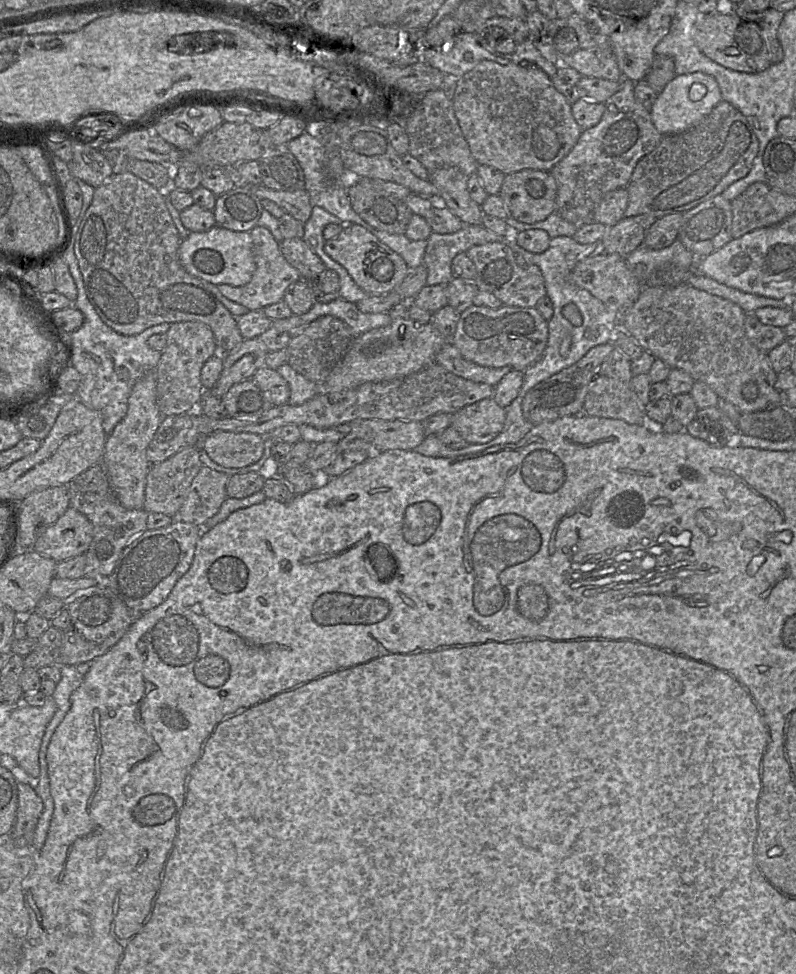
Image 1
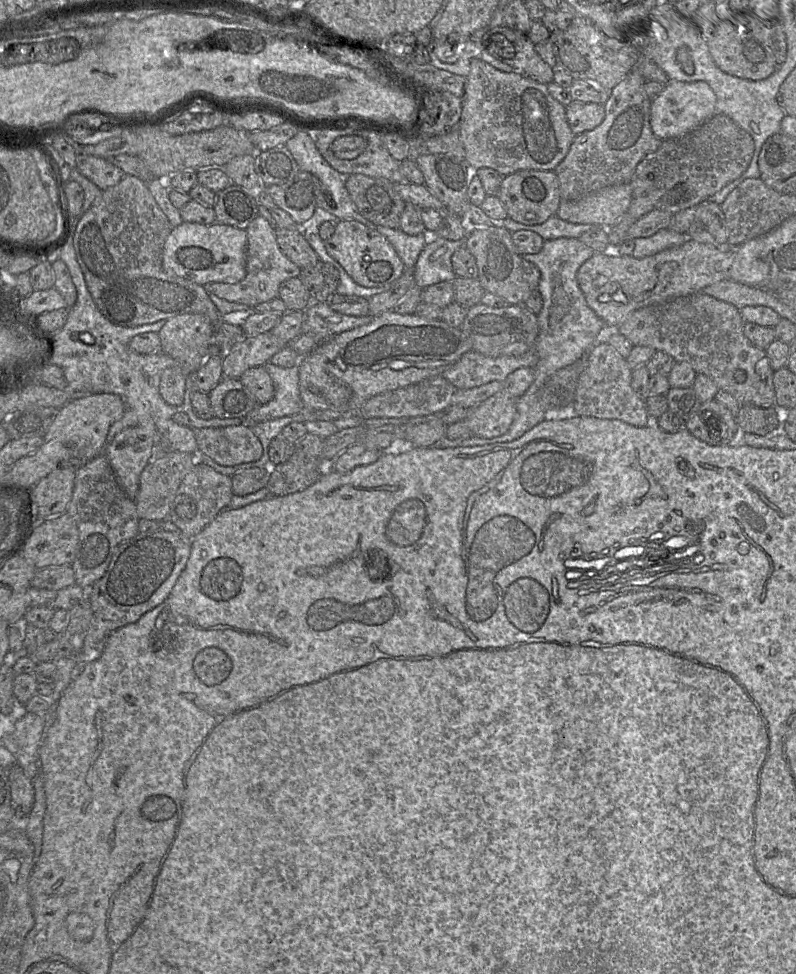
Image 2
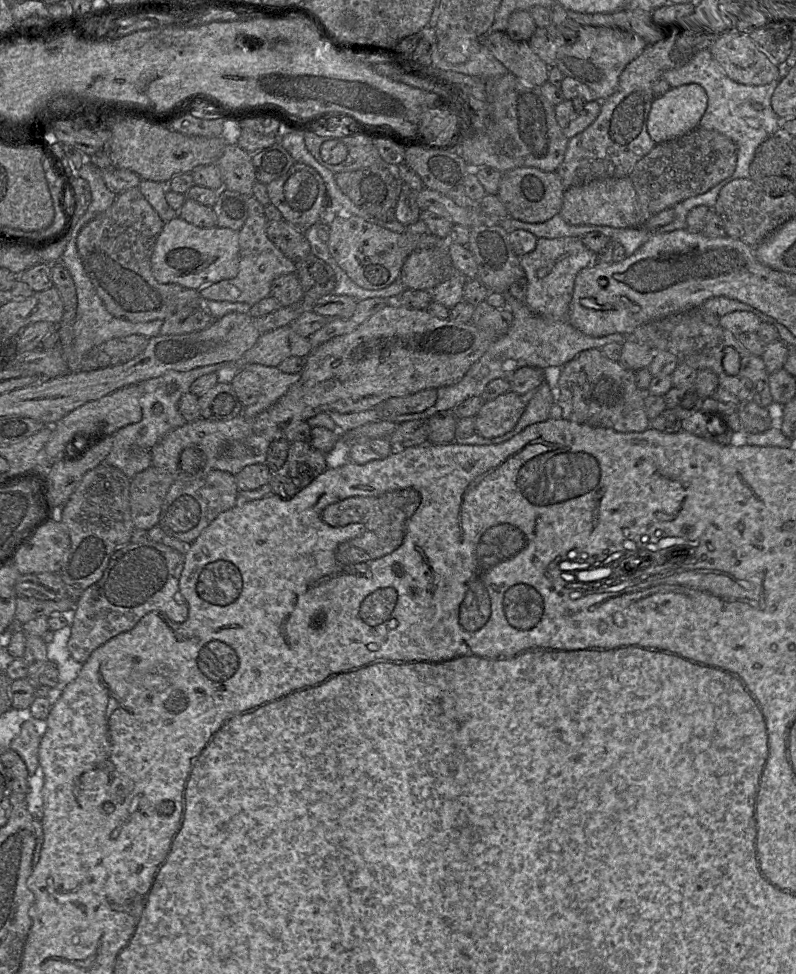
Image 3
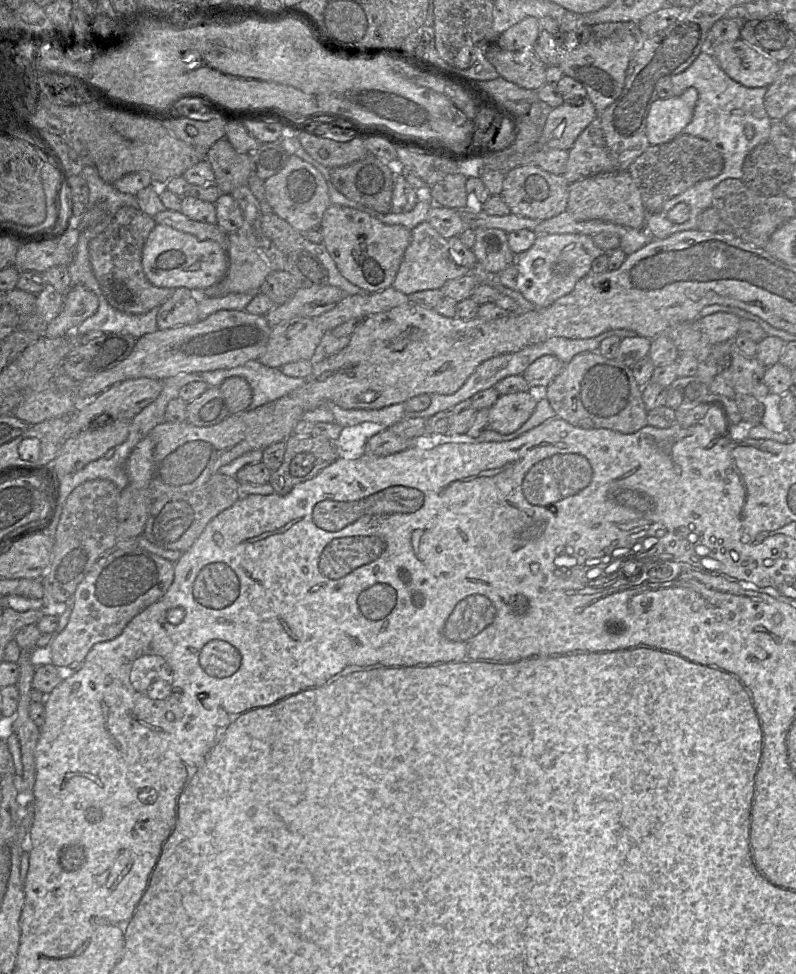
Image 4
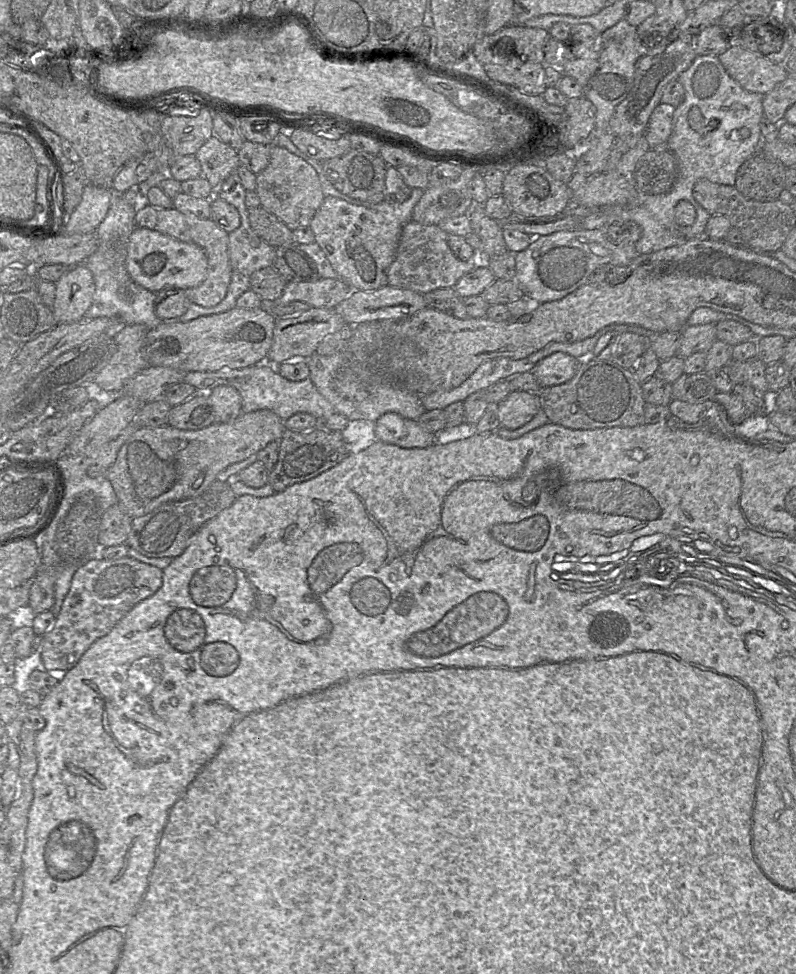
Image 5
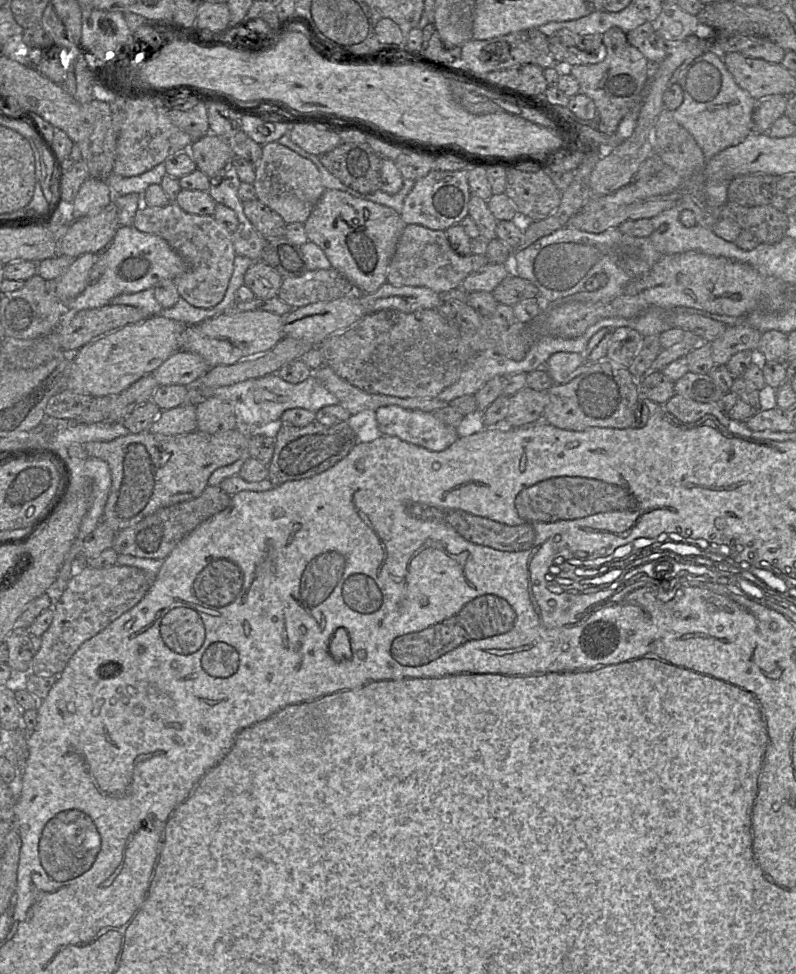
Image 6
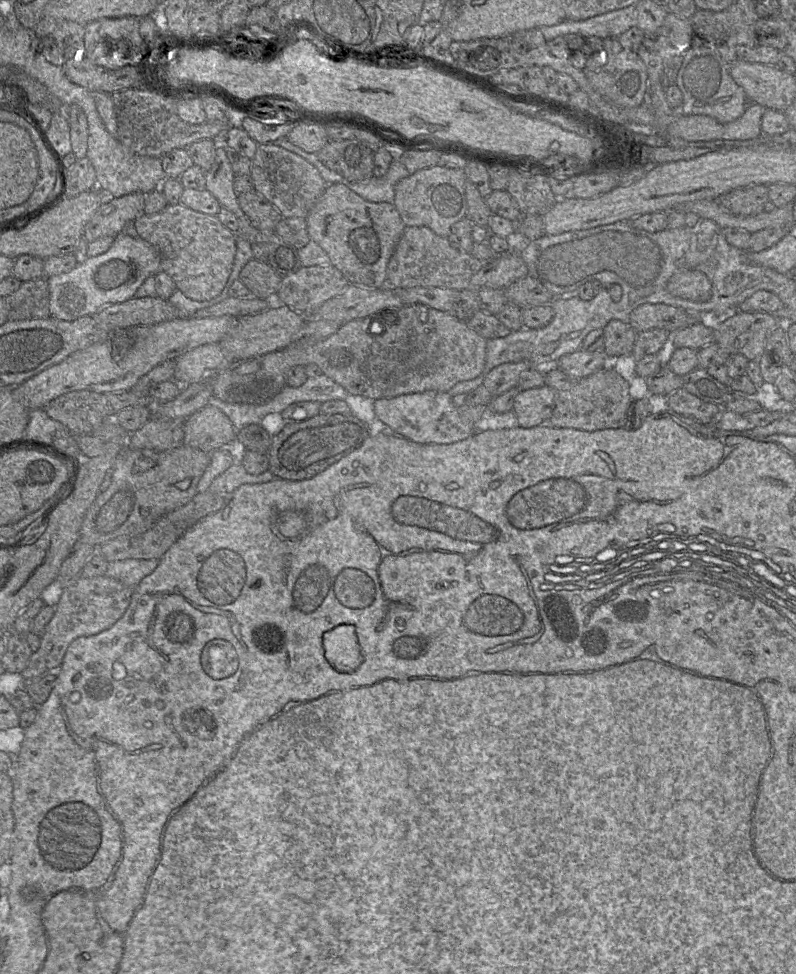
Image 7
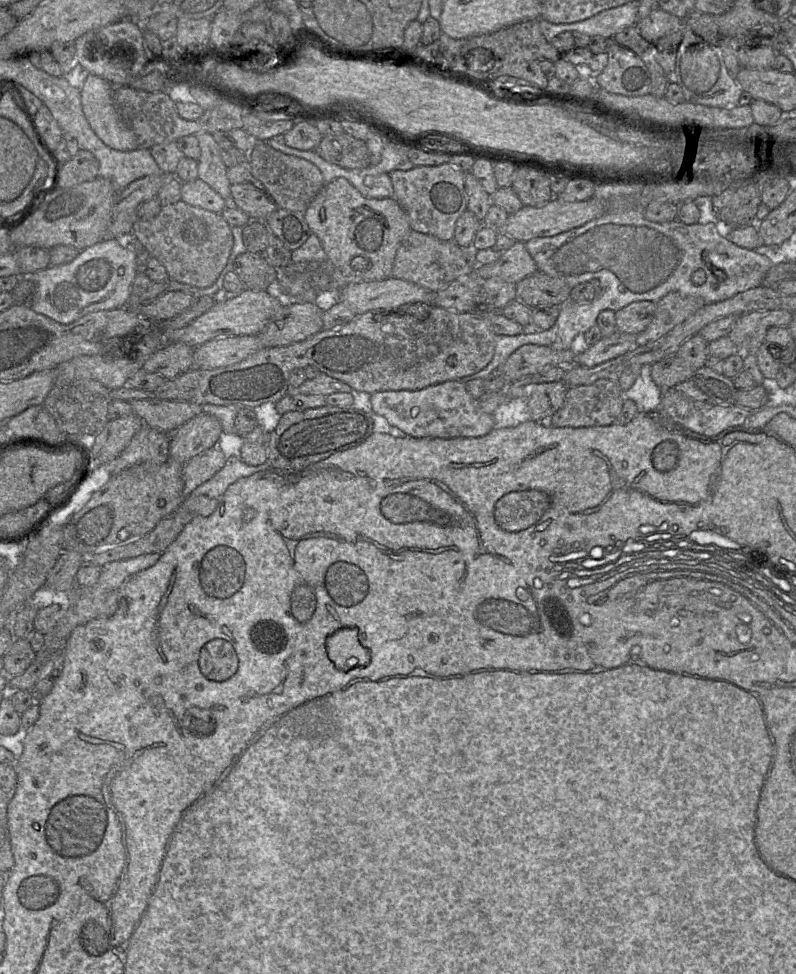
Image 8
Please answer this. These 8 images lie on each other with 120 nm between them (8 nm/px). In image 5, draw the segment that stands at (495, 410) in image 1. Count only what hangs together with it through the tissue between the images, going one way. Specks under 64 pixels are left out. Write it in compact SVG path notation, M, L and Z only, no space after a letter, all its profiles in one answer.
M512 391L499 405L500 427L514 430L525 425L542 409L539 392Z

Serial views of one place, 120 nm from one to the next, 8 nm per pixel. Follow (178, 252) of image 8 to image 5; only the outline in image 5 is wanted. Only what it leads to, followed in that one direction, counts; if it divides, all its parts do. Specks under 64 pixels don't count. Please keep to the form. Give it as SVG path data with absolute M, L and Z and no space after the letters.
M146 205L137 211L135 222L137 227L145 227L179 241L196 244L204 250L208 261L208 273L200 285L184 291L189 302L210 308L218 305L225 298L233 272L229 258L229 233L210 218L199 219L192 214L184 214L174 207L159 208Z

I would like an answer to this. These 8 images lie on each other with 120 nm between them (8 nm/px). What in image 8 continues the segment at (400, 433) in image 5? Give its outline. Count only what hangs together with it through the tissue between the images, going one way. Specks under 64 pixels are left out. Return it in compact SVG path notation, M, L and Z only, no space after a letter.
M450 380L440 384L428 386L421 390L384 391L371 394L372 410L375 414L384 417L391 426L413 438L460 438L481 437L494 429L493 416L481 411L477 400L471 397L464 382Z

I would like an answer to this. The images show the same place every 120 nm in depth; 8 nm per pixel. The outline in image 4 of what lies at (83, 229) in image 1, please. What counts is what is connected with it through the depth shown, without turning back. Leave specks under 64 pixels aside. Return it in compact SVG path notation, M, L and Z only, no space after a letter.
M122 207L109 226L89 242L89 257L92 271L101 290L115 309L127 314L145 314L167 301L174 289L156 287L145 276L142 266L142 251L150 233L157 223L139 208Z

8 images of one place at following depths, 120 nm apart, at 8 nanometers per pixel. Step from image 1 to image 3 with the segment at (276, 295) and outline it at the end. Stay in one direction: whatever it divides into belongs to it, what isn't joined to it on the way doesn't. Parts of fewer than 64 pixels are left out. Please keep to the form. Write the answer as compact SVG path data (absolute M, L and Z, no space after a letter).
M254 196L248 197L248 217L239 233L239 271L235 278L204 286L199 290L202 301L247 303L250 306L270 296L273 281L285 274L295 273L296 266L268 238L268 219L264 207Z

